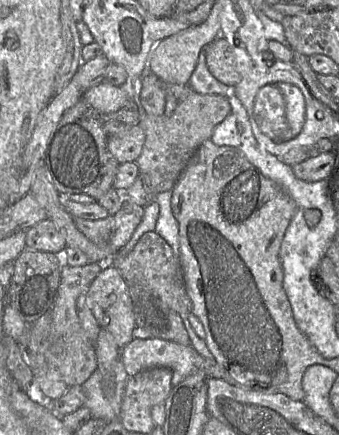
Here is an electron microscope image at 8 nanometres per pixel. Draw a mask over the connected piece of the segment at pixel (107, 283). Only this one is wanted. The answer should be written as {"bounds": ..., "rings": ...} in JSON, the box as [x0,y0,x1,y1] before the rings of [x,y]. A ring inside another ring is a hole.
{"bounds":[86,266,136,350],"rings":[[[103,266],[89,287],[86,301],[100,328],[108,331],[122,350],[134,338],[132,332],[136,322],[128,284],[115,267]]]}

